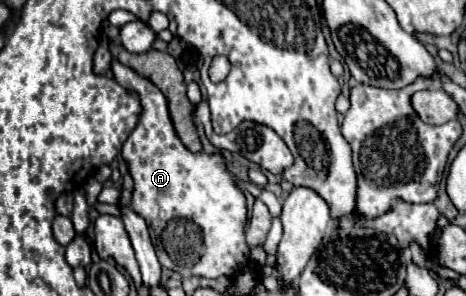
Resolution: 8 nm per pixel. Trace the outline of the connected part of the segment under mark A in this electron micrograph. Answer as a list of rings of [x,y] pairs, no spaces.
[[[112,59],[112,71],[114,79],[122,87],[138,91],[142,101],[140,123],[124,141],[122,157],[134,179],[132,211],[146,221],[162,267],[182,277],[232,277],[250,255],[244,235],[248,209],[244,191],[226,169],[224,155],[188,151],[180,137],[176,137],[162,91],[116,59]]]

